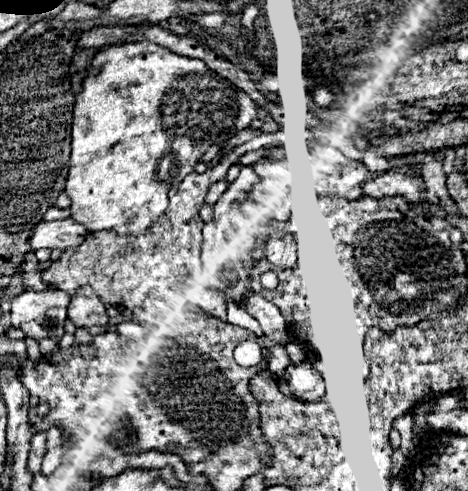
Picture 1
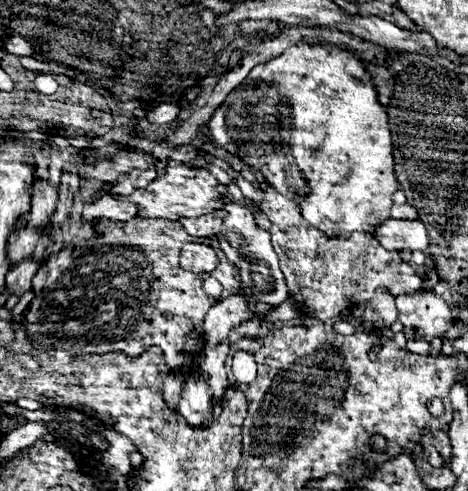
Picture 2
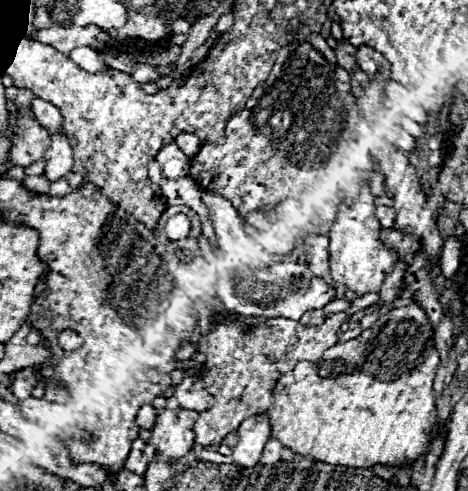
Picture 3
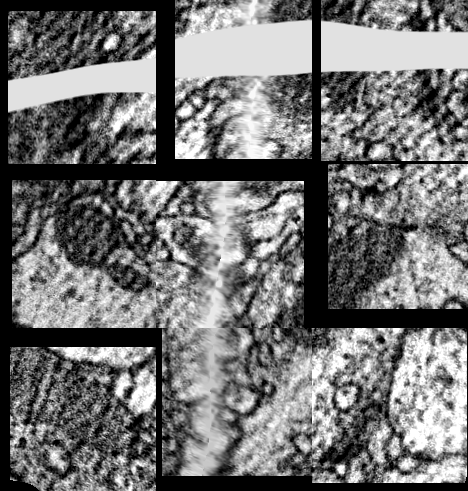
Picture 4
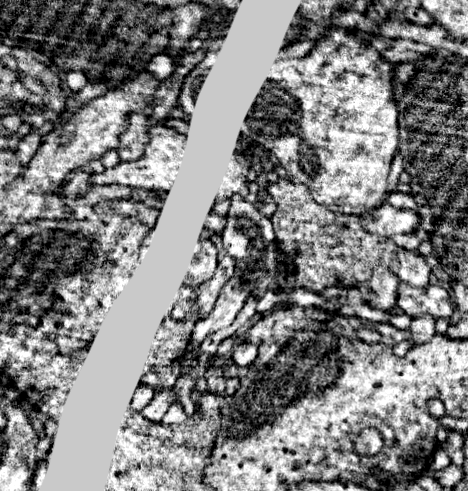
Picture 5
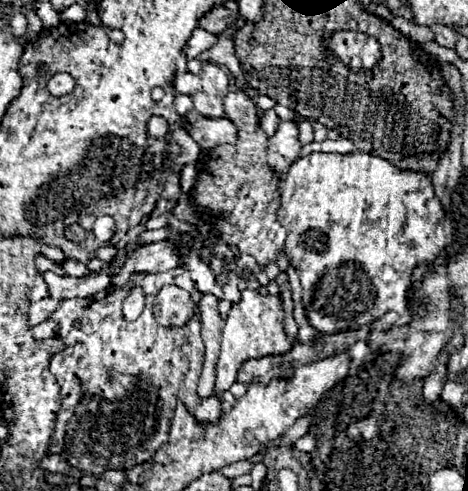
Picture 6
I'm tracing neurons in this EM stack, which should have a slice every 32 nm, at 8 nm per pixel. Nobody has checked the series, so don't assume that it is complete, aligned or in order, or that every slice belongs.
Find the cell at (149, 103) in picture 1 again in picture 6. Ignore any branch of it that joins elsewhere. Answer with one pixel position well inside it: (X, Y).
(350, 219)

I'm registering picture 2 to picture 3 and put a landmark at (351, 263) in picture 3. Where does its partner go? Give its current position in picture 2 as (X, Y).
(196, 197)

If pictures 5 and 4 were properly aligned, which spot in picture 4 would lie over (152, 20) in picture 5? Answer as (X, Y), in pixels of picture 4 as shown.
(24, 140)

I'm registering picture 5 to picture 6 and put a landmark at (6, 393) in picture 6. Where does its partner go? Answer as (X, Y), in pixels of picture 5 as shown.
(14, 384)

